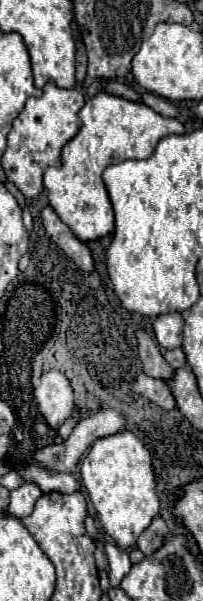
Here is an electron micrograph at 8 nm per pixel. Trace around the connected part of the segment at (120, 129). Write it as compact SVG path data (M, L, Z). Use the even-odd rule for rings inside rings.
M98 93L80 109L80 131L62 147L60 165L44 171L48 205L82 241L94 241L114 231L114 209L102 183L102 171L118 161L152 157L154 145L166 135L184 133L178 119L166 119L142 103L132 103L116 95Z

